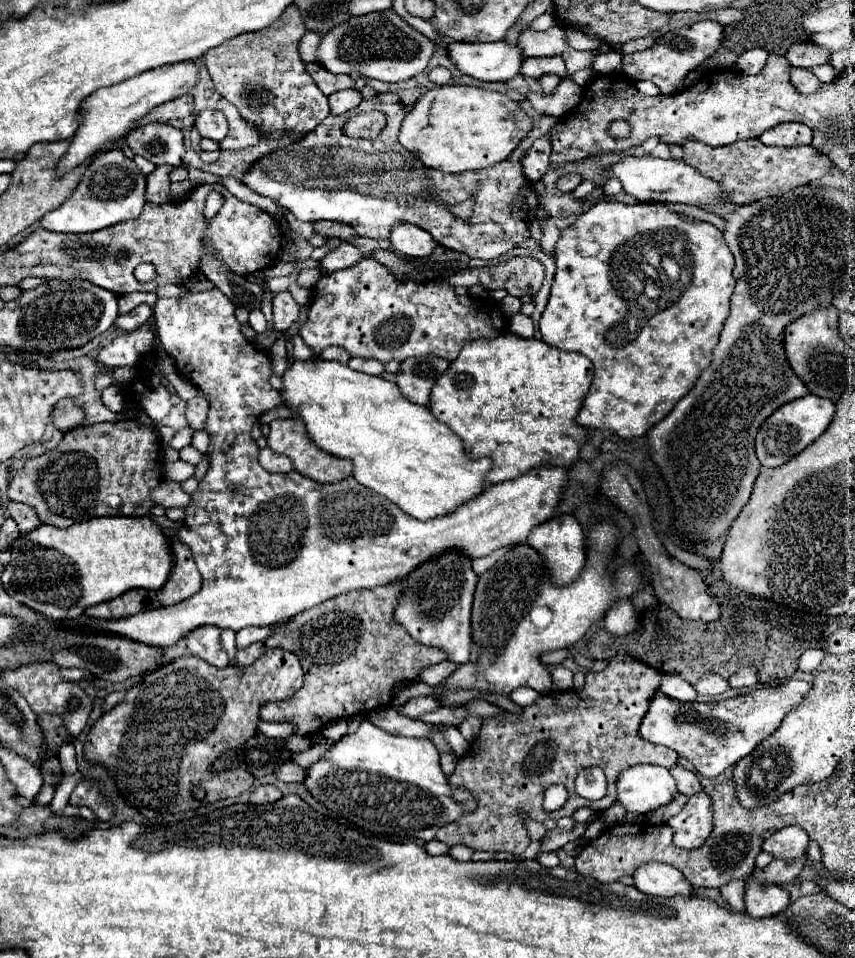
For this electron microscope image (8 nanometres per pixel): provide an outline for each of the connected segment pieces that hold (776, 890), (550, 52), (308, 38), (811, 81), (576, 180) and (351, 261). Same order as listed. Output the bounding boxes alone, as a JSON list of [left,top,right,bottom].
[[744,882,790,918],[518,26,566,56],[300,32,320,62],[790,68,822,94],[558,174,582,192],[320,242,364,272]]

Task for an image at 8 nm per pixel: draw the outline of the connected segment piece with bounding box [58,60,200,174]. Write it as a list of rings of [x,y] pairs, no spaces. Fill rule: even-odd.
[[[186,60],[180,64],[170,64],[170,66],[160,66],[154,70],[146,70],[144,74],[138,74],[130,80],[124,80],[120,84],[108,86],[108,88],[100,88],[96,90],[82,108],[82,124],[76,130],[76,136],[72,138],[72,144],[68,148],[68,152],[62,156],[60,166],[58,166],[58,174],[70,172],[72,168],[76,168],[80,162],[84,162],[86,158],[94,156],[96,152],[106,152],[112,148],[114,142],[126,138],[126,134],[134,128],[134,122],[140,116],[146,116],[152,108],[174,100],[178,96],[188,94],[200,80],[198,68],[194,60]]]

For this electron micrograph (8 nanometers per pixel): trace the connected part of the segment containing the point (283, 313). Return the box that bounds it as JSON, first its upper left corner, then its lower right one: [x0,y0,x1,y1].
[272,290,298,330]

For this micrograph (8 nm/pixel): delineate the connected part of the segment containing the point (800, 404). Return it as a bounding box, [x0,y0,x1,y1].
[754,394,834,468]

